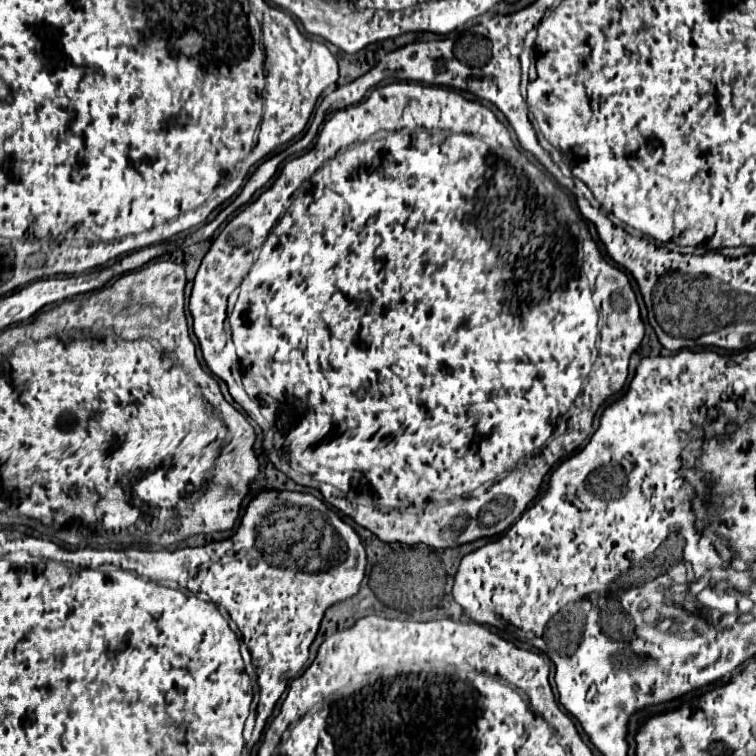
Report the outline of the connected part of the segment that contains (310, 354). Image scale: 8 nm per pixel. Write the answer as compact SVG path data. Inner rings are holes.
M401 81L376 87L370 97L358 105L338 111L322 127L314 147L300 157L288 159L272 187L262 191L254 203L242 207L238 215L226 223L204 255L190 295L194 335L200 341L204 361L216 377L228 383L230 393L238 393L238 403L262 427L262 447L274 467L296 483L318 489L330 505L388 543L400 541L414 545L420 541L432 547L456 547L508 531L536 497L544 475L562 457L574 453L574 449L580 447L590 435L592 419L602 401L624 387L628 377L628 359L644 337L644 323L630 281L620 269L608 265L599 247L598 253L590 257L596 279L593 291L590 291L588 277L582 271L582 245L586 241L584 237L588 237L586 223L570 211L570 203L564 193L567 190L554 183L554 175L532 153L520 147L516 131L508 119L502 117L503 113L497 107L494 109L495 112L493 107L478 99L466 99L461 92L441 85ZM474 167L480 169L482 179L466 177L466 173L472 173ZM236 287L240 287L240 297L230 315L230 325L242 369L242 385L246 387L242 387L242 395L238 387L234 387L236 377L232 375L232 343L224 329L228 295ZM572 403L580 405L576 409L578 415L566 417Z

